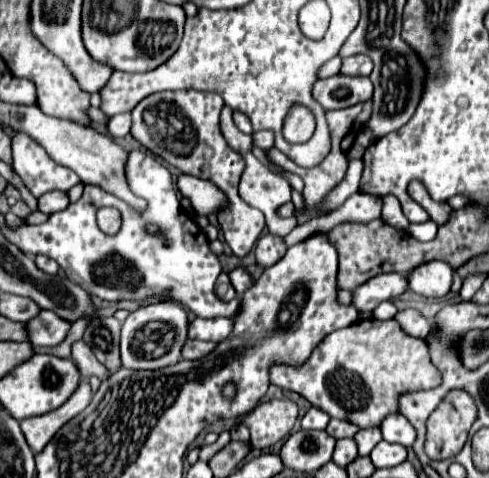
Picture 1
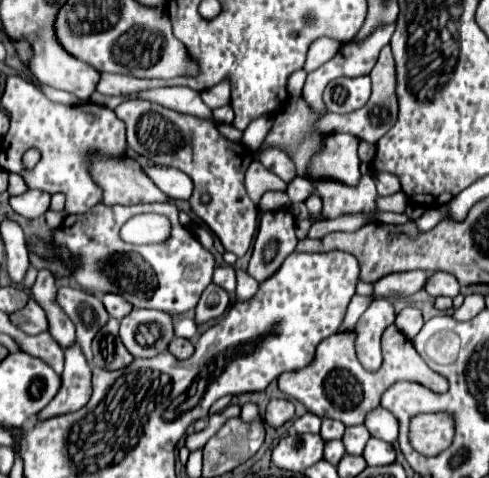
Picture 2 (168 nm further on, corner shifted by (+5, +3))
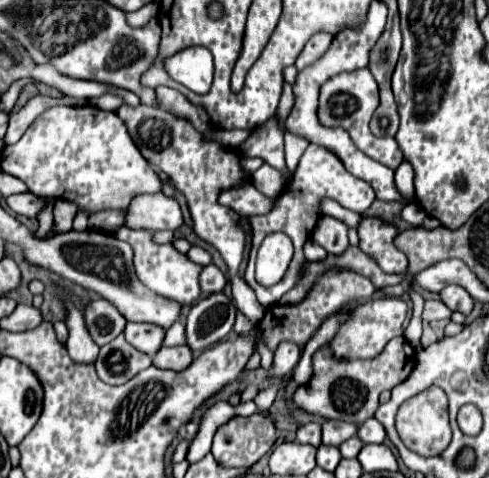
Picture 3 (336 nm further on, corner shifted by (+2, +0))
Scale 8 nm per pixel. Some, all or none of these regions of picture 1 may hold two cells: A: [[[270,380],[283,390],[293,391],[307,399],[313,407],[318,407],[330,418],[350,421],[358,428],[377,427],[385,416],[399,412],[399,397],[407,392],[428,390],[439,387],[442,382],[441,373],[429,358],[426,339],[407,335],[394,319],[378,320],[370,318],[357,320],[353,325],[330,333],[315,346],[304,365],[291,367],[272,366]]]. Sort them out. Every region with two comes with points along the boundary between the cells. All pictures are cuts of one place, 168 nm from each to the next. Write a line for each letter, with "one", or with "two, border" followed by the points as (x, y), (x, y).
A: one

